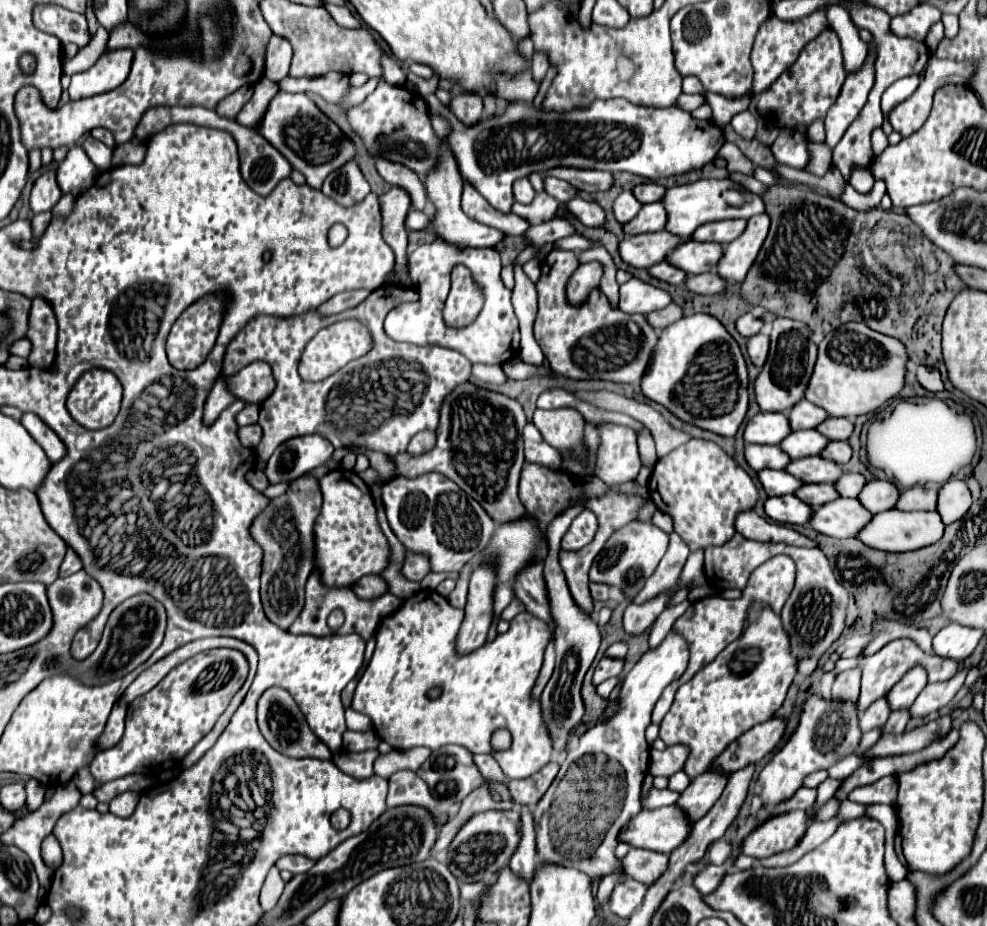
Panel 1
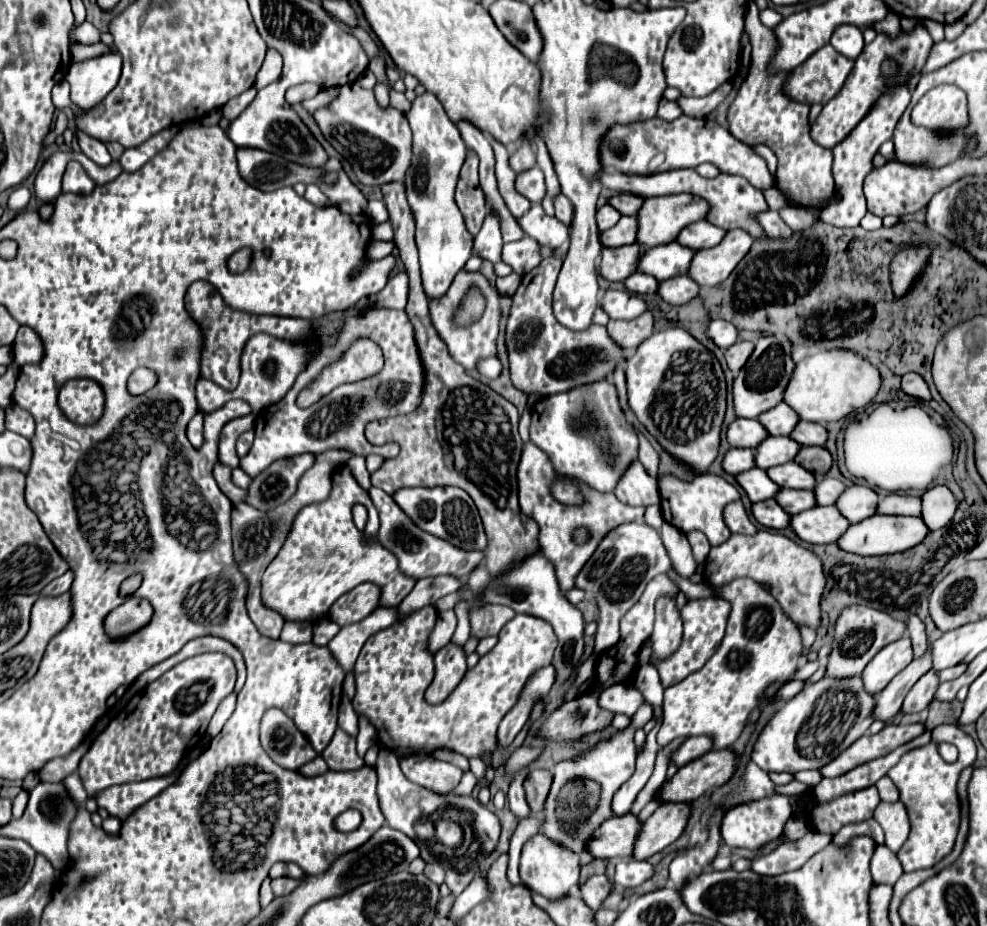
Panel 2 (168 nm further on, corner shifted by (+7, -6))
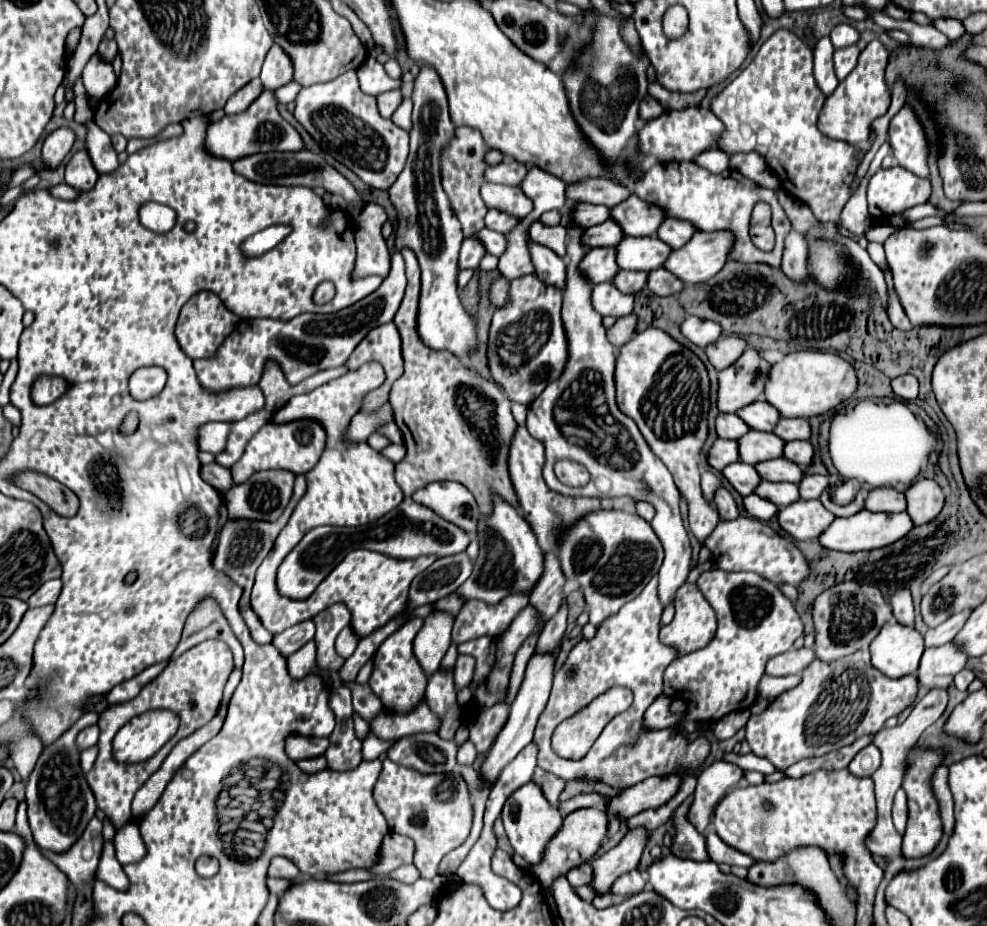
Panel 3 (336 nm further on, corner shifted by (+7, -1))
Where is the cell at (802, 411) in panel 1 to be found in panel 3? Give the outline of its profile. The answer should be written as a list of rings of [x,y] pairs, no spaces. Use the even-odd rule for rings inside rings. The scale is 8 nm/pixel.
[[[766,401],[752,403],[740,409],[738,415],[744,419],[744,423],[748,423],[752,429],[758,429],[758,431],[774,431],[774,423],[778,423],[778,419],[782,417],[778,415],[778,409],[770,407],[770,403]]]

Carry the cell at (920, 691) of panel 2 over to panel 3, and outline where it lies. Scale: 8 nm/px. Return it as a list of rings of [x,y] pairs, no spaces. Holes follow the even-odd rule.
[[[946,643],[942,647],[934,647],[934,649],[926,649],[920,661],[920,667],[916,671],[916,679],[920,683],[920,687],[948,687],[950,681],[954,679],[954,675],[958,671],[964,669],[966,663],[966,655],[958,653],[952,643]]]

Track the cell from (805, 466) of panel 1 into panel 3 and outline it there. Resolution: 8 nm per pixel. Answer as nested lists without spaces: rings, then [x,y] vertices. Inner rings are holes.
[[[784,457],[762,461],[756,465],[756,471],[766,481],[790,481],[790,483],[800,483],[802,477],[806,475],[804,469],[800,469],[796,463],[786,461]]]

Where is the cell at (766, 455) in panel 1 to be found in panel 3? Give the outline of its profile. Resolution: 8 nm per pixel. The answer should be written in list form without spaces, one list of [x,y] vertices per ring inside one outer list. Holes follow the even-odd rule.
[[[718,439],[712,449],[710,449],[710,455],[708,455],[708,463],[722,471],[724,467],[728,467],[730,463],[734,461],[740,461],[740,455],[738,455],[738,443],[736,441],[724,441],[724,439]]]

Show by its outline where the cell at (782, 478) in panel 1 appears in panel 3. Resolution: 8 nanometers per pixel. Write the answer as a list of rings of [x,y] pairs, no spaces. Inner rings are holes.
[[[742,461],[728,465],[722,473],[724,473],[724,477],[734,485],[734,489],[736,489],[742,497],[752,495],[752,493],[756,491],[758,483],[762,481],[762,477],[758,475],[758,471],[756,471],[752,465],[742,463]]]

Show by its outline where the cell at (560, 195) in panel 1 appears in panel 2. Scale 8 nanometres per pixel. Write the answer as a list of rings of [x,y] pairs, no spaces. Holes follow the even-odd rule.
[[[538,166],[522,172],[516,176],[516,190],[526,196],[530,202],[542,202],[546,196],[546,186],[544,186],[544,174]]]

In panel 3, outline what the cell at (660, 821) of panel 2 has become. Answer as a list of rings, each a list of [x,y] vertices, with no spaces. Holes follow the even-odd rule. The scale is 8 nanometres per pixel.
[[[634,827],[634,831],[628,831],[622,841],[604,853],[602,857],[592,861],[594,867],[594,881],[592,887],[598,893],[610,891],[612,883],[624,875],[626,871],[632,871],[638,867],[638,861],[642,857],[642,851],[646,849],[650,841],[652,831],[646,831],[646,827]]]

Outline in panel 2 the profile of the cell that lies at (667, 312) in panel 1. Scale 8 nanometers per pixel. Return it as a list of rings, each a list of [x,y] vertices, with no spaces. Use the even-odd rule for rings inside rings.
[[[650,312],[640,314],[634,320],[610,320],[608,334],[610,338],[626,352],[638,348],[642,340],[646,340],[654,332],[654,318]]]

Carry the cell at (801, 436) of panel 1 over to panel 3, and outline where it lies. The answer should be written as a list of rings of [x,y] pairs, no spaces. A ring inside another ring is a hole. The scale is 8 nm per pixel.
[[[748,431],[742,439],[738,439],[740,445],[740,461],[748,465],[758,465],[766,459],[782,457],[782,447],[786,445],[784,439],[778,439],[774,433],[762,433],[762,431]]]

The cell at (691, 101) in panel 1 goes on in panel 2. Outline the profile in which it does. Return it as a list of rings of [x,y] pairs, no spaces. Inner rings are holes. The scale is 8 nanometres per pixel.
[[[662,100],[660,106],[658,106],[658,112],[656,112],[656,116],[658,118],[664,118],[664,120],[674,120],[680,114],[682,114],[680,106],[676,102],[668,102],[668,100]]]

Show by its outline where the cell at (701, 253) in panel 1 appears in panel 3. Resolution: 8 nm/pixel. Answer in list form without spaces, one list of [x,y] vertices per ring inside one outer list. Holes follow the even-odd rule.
[[[656,235],[644,239],[624,237],[622,243],[616,247],[616,251],[620,269],[644,273],[662,267],[662,263],[666,263],[666,259],[670,257],[670,245],[662,243],[662,239],[658,239]]]

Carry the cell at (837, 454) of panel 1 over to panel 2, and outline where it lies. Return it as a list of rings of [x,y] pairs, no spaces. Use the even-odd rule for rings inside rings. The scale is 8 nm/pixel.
[[[810,446],[810,448],[800,448],[794,462],[798,462],[800,466],[804,466],[806,470],[810,470],[816,476],[824,476],[832,464],[832,456],[826,448]]]

